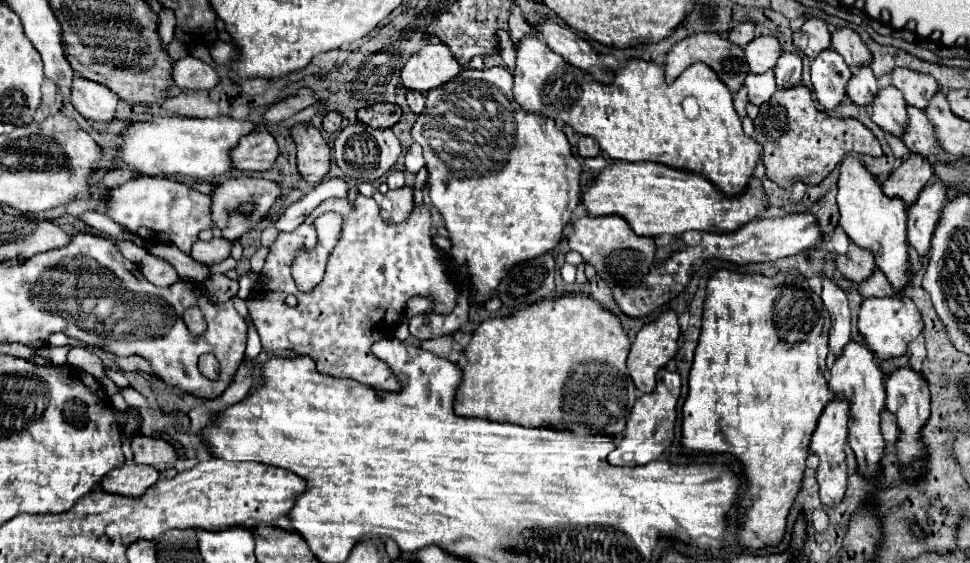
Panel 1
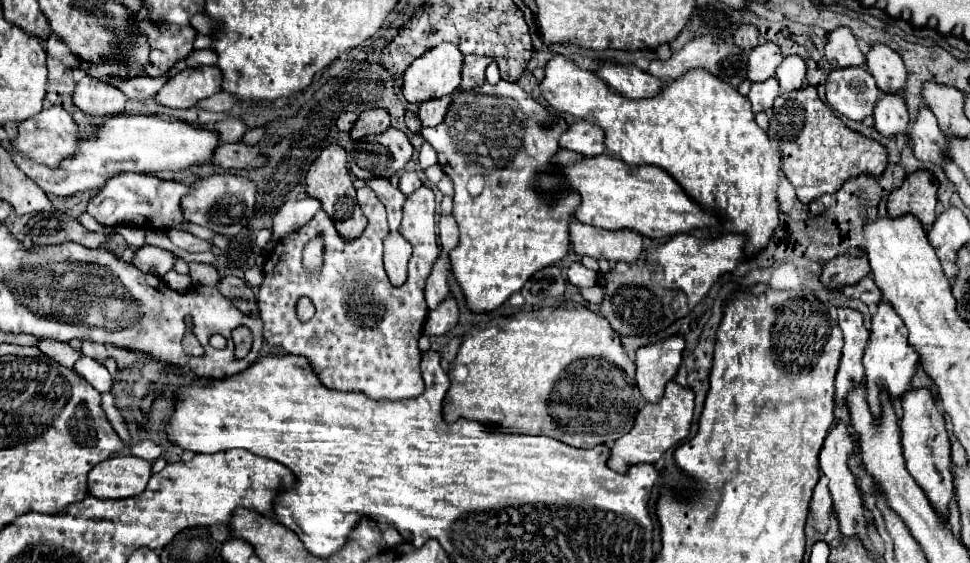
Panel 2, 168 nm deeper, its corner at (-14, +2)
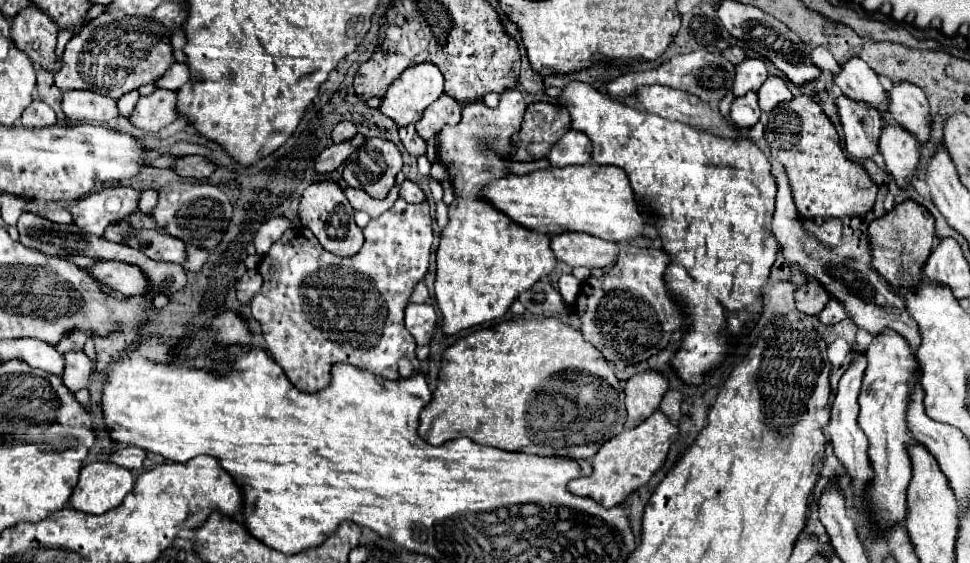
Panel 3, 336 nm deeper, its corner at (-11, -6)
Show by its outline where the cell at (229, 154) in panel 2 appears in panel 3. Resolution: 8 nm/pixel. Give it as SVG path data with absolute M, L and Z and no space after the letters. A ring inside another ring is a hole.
M185 155L175 163L175 171L183 177L197 177L197 179L205 179L209 177L213 171L217 169L215 163L207 161L201 155Z

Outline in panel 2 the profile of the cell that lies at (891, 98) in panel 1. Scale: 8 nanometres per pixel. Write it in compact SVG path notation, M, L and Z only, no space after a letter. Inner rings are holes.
M924 107L920 109L916 121L912 123L912 153L920 161L932 161L942 167L946 159L946 139L938 127L934 113Z

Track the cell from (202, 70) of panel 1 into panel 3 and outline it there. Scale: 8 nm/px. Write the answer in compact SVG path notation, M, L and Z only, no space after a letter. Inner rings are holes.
M157 89L153 95L141 97L131 115L131 121L145 131L159 131L167 127L179 117L175 109L175 97L177 91L171 89Z

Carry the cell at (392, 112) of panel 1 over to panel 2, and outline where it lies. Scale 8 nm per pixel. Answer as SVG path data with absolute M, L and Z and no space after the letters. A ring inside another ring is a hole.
M372 109L358 117L354 127L350 129L350 139L362 139L366 135L376 135L390 127L390 115L386 109Z

